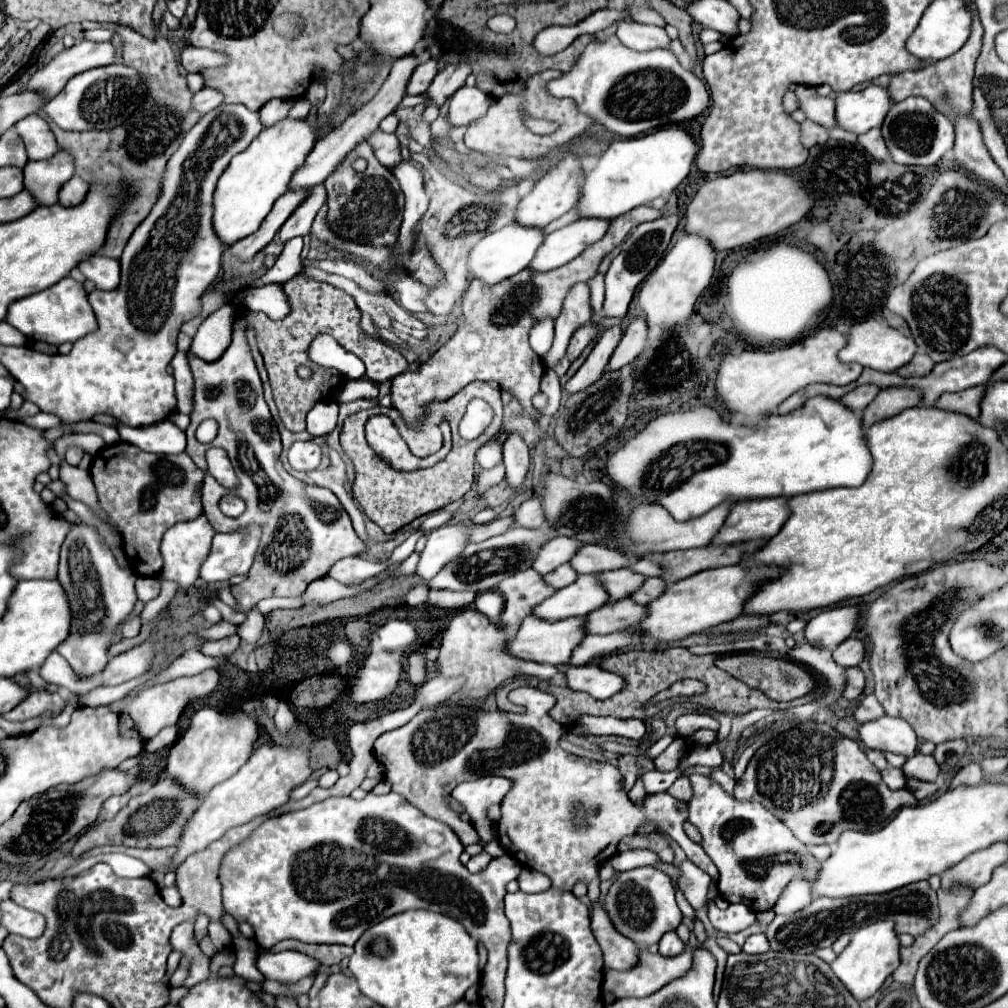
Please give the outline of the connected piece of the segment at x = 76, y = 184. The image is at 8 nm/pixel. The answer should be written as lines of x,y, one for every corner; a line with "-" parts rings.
72,177
72,179
66,181
64,187
60,189
60,193
58,193
58,201
60,201
62,207
76,207
80,201
84,201
88,189
90,189
90,187
88,187
82,179

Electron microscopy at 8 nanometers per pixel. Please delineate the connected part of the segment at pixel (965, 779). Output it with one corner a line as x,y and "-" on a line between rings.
970,763
956,773
956,777
950,783
950,789
956,789
960,785
980,785
982,781
984,781
984,775
980,771
980,763

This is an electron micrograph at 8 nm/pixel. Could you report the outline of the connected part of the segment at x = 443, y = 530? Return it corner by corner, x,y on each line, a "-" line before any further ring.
442,525
430,531
426,537
426,547
420,553
416,575
424,581
432,579
444,563
456,559
466,547
466,525

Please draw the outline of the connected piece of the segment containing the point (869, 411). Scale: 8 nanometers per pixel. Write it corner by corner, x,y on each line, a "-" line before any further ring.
890,387
876,395
876,399
862,411
862,427
868,429
882,419
890,419
904,409
916,407
920,403
920,393
912,387

